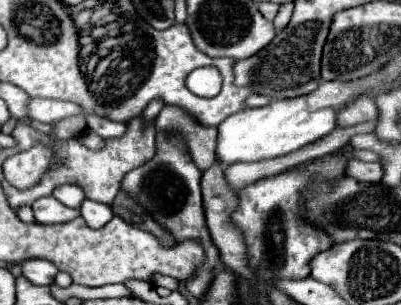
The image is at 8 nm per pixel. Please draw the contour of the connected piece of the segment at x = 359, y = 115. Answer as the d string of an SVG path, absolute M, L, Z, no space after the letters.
M358 96L356 100L342 106L336 114L336 124L340 128L356 126L360 122L376 122L380 118L378 106L372 96Z

